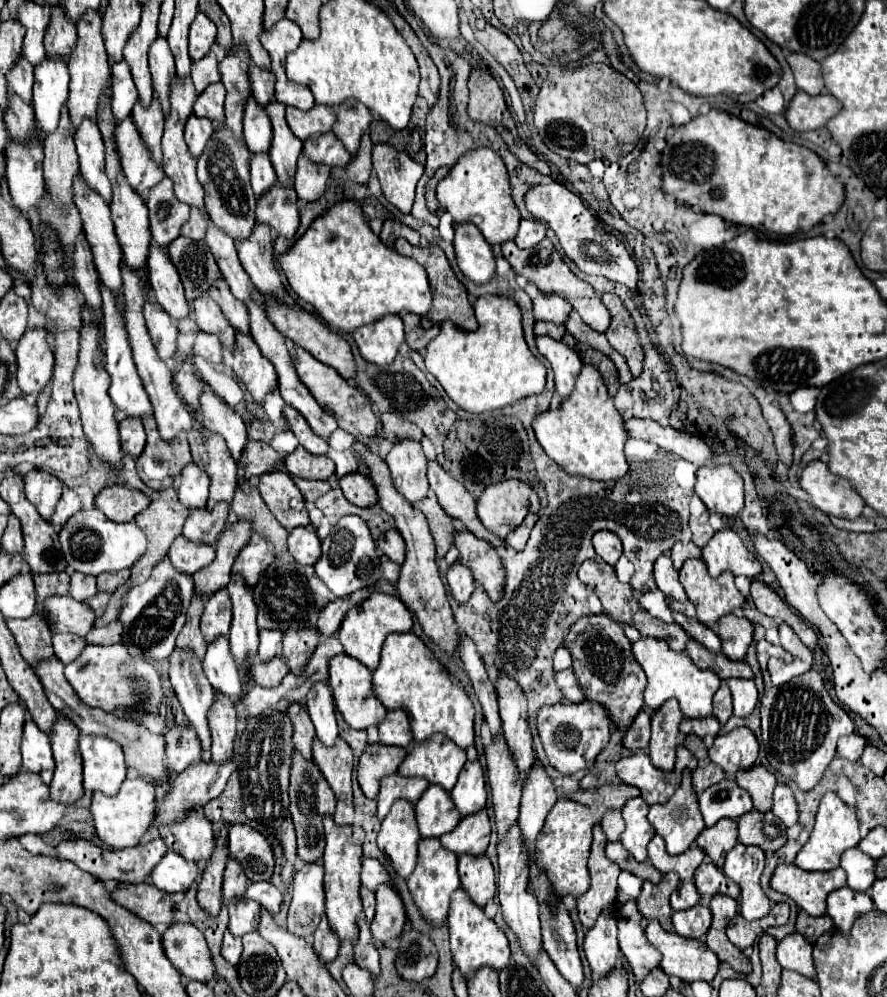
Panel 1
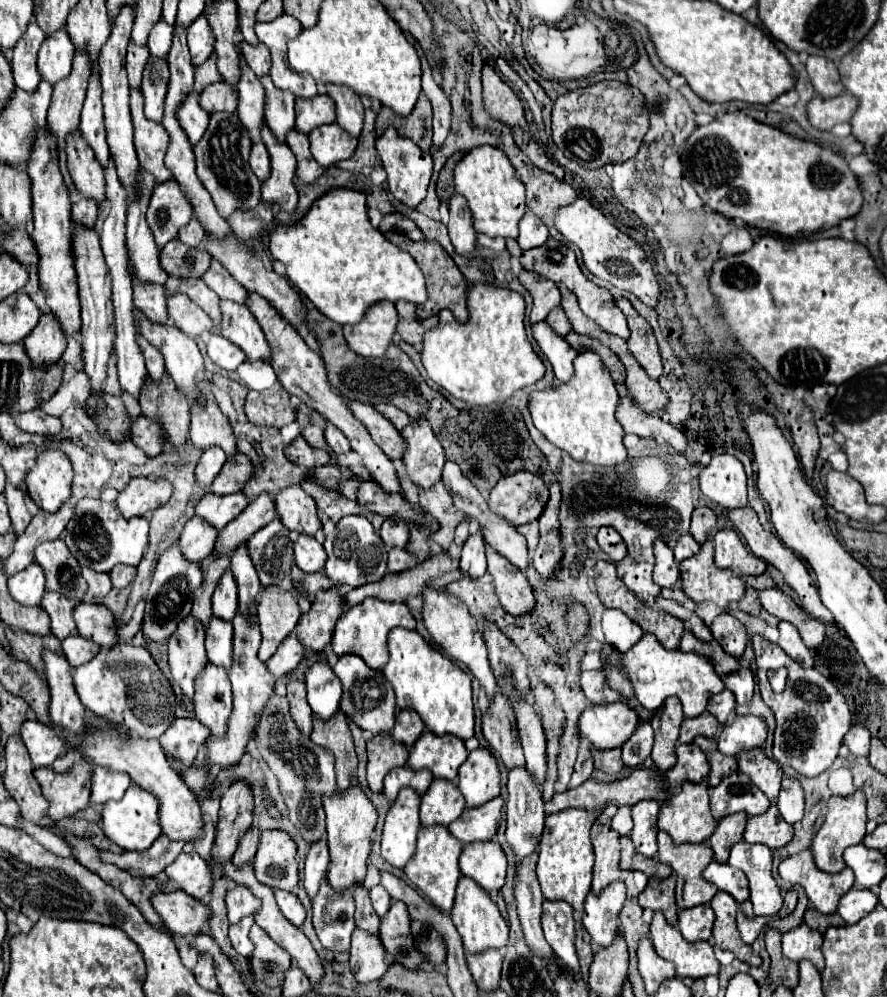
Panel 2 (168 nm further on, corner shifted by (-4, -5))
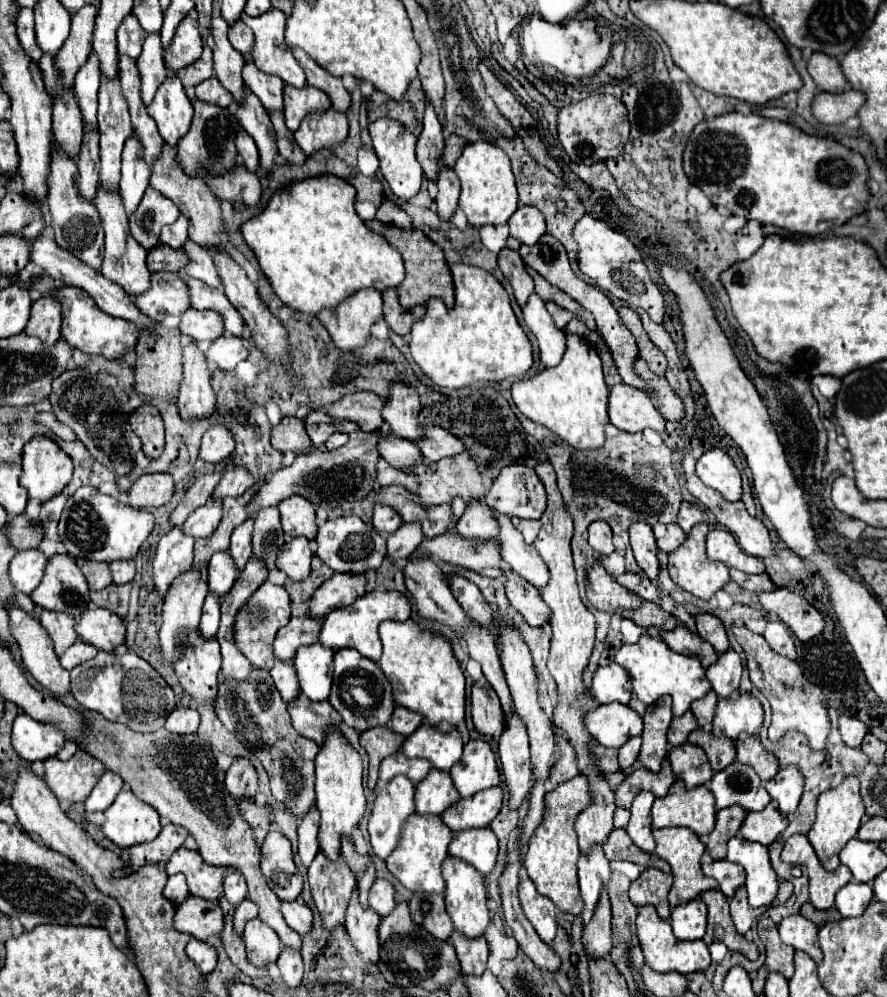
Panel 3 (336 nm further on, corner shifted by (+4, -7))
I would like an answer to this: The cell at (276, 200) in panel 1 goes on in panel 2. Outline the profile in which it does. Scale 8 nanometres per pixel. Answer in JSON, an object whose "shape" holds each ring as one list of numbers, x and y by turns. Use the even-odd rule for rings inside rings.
{"shape":[[267,124,261,128,261,140,271,156,271,176,261,184,263,202,275,202,287,212,293,212,297,206,295,190,295,156,287,144,279,144]]}

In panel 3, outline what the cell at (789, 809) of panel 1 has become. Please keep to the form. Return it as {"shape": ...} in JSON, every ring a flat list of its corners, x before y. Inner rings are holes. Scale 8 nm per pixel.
{"shape":[[795,766,781,768,777,776,765,784,765,790,779,804,781,814,793,814,803,792,803,776]]}

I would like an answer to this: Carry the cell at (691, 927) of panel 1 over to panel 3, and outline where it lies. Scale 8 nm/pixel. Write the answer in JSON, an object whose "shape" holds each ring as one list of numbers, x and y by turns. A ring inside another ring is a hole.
{"shape":[[695,898,671,912,671,926,673,934,679,940,699,940,705,934,707,924,707,906]]}

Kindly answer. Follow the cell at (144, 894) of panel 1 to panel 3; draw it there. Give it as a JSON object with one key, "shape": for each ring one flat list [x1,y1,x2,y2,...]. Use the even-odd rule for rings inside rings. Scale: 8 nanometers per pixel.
{"shape":[[187,896,185,902,175,908,173,926,197,940,207,940,223,930,223,912,215,906,215,902]]}

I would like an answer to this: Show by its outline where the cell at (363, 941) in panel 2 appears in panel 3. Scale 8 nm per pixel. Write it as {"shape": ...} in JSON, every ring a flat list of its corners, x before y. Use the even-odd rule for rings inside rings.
{"shape":[[355,890,345,914,345,928,361,960,369,964,379,962,379,940,377,940,379,920,381,916,375,914,371,908,361,908,357,900,357,890]]}

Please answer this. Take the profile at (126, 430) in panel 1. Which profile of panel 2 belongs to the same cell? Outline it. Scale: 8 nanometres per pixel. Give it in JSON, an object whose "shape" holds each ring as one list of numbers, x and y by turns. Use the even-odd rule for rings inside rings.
{"shape":[[139,416,131,428,131,440,147,456,159,456,163,452,163,432,159,432,159,422]]}

